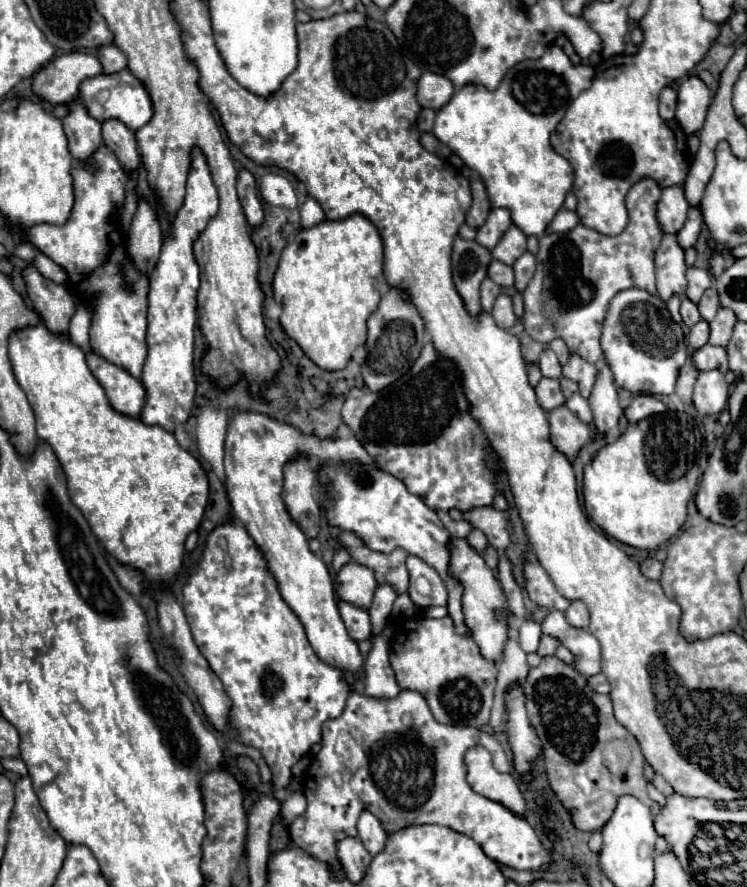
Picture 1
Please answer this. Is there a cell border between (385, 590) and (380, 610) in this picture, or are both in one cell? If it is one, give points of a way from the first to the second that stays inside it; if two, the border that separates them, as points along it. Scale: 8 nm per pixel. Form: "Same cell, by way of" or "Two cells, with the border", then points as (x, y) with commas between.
Same cell, by way of (382, 600)

